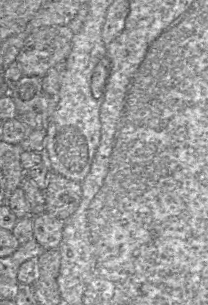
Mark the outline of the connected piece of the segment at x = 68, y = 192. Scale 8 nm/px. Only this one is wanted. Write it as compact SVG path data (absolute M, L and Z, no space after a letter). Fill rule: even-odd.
M51 172L48 186L44 191L45 212L60 221L65 221L77 209L81 195L81 183Z

